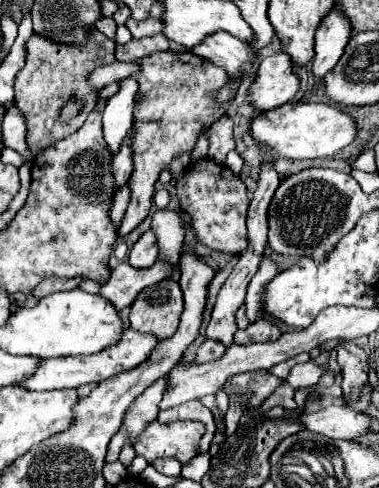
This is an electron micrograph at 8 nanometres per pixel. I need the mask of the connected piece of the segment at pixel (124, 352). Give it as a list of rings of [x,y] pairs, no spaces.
[[[126,329],[124,335],[120,337],[120,343],[106,347],[104,351],[100,351],[96,355],[40,359],[34,375],[30,375],[28,379],[22,379],[18,387],[32,389],[32,391],[50,391],[50,389],[72,389],[72,387],[76,389],[84,383],[100,383],[112,375],[118,375],[122,371],[128,371],[128,369],[134,369],[136,365],[140,365],[144,359],[148,359],[148,355],[156,347],[156,343],[158,343],[158,339],[154,335],[144,335],[134,329]]]

